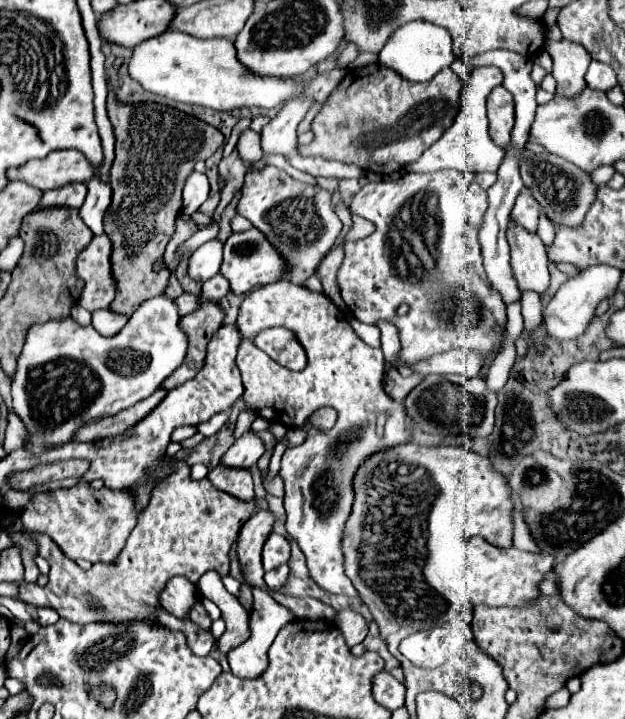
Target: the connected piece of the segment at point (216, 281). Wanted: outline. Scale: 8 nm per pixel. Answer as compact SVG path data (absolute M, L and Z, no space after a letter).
M218 273L218 275L214 275L212 279L208 279L208 281L204 283L204 291L202 291L202 295L200 295L200 303L206 301L206 299L210 299L210 301L220 301L228 291L230 291L228 279L224 279L224 277Z

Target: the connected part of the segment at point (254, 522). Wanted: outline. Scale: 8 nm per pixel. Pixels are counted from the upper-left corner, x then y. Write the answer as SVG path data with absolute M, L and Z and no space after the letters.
M270 509L258 511L250 521L246 521L246 525L240 531L238 557L244 569L244 577L252 587L266 589L260 551L264 547L264 539L268 539L268 535L272 533L274 521L276 521L276 515Z

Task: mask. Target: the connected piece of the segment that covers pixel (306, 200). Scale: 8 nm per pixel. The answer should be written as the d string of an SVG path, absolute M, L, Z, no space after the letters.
M266 165L260 173L246 173L240 193L242 197L236 207L238 215L246 217L278 247L290 267L288 279L302 285L316 273L318 263L342 231L342 221L332 209L332 193L318 185L300 183L274 165Z

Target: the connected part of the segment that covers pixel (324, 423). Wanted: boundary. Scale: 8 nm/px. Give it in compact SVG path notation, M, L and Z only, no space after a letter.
M325 407L317 410L310 417L309 423L320 430L331 429L337 421L337 412L333 408Z

